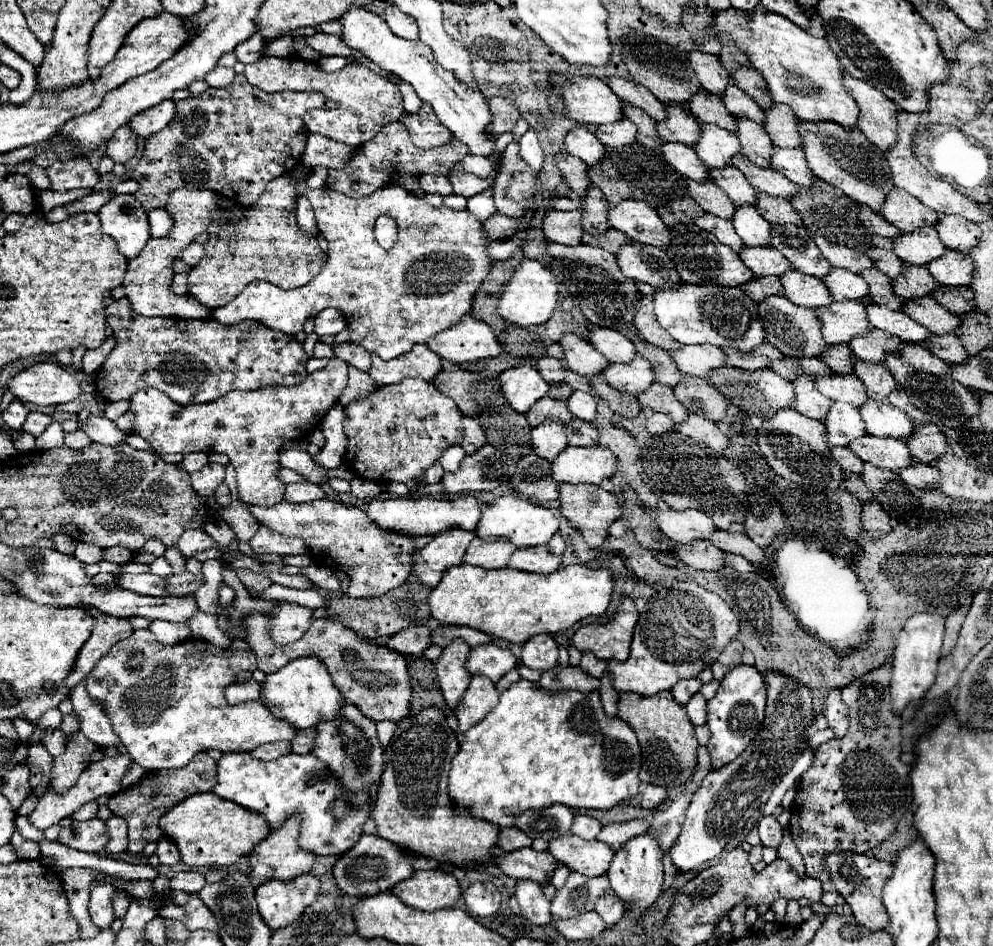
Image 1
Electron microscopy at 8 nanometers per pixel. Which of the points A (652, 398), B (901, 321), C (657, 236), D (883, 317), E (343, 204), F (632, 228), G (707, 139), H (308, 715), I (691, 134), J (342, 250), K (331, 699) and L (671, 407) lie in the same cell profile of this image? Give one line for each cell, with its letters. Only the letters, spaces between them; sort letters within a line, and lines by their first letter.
A L
B D
C F
E J
G
H K
I

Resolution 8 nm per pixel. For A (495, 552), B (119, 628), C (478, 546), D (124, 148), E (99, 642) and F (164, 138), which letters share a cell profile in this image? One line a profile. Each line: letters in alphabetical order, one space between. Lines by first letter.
A C
B E
D
F

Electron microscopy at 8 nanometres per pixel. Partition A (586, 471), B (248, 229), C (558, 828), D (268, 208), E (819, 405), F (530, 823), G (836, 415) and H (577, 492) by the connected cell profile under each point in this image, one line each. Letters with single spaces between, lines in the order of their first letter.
A
B D
C F
E
G
H

